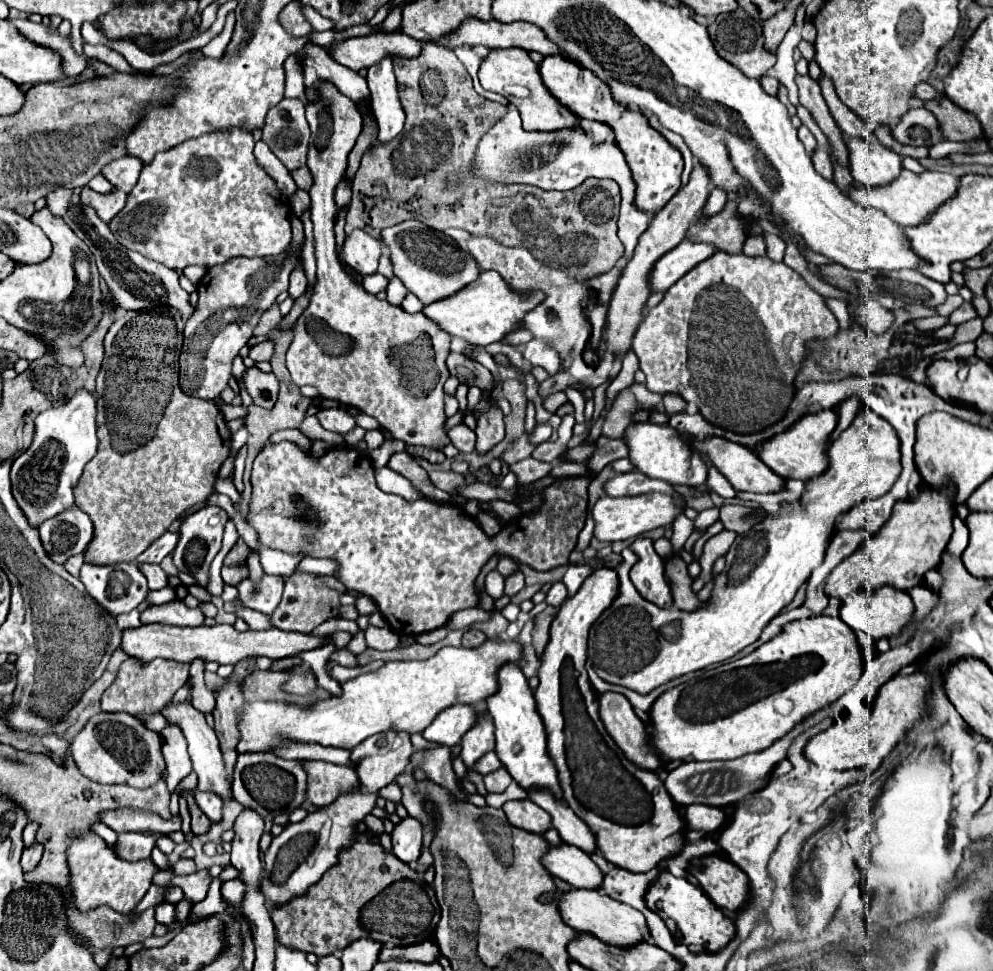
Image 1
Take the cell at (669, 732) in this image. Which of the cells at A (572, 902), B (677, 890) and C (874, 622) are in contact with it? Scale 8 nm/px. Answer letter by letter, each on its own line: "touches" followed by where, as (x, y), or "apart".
A: apart
B: apart
C: touches (847, 624)

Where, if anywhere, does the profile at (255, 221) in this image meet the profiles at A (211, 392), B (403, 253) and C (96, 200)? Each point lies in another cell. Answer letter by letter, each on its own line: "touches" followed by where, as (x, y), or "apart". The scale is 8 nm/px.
A: touches (248, 257)
B: apart
C: touches (120, 209)

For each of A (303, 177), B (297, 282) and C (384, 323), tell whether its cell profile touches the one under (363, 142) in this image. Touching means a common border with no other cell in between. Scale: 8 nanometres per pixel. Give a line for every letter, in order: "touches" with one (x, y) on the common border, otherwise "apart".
A: apart
B: apart
C: touches (355, 141)

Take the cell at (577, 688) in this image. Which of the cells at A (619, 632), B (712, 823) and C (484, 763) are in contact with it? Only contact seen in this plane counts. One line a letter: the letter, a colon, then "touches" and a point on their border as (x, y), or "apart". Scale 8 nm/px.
A: touches (603, 612)
B: touches (683, 820)
C: apart

